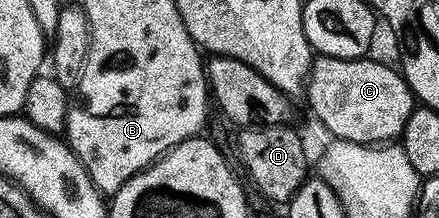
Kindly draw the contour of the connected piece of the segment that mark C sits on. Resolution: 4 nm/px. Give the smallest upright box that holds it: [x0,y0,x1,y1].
[307,54,415,145]

